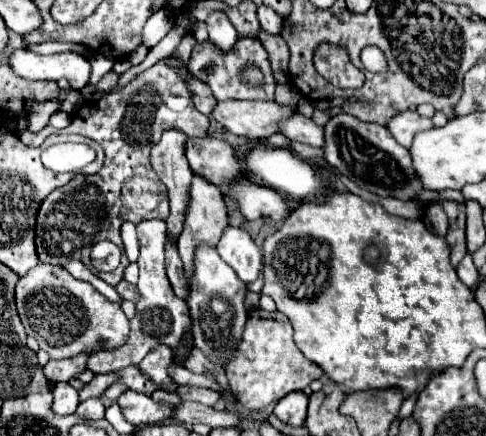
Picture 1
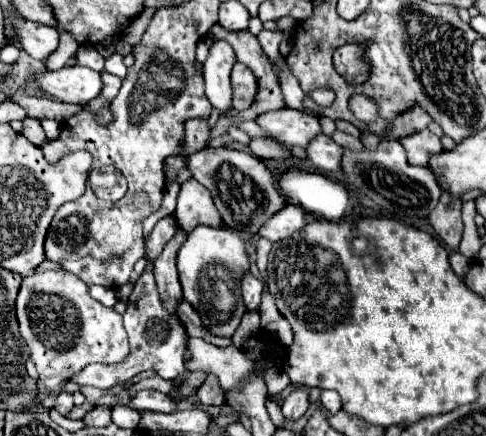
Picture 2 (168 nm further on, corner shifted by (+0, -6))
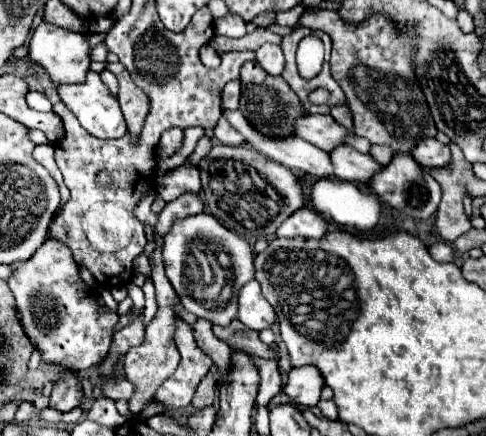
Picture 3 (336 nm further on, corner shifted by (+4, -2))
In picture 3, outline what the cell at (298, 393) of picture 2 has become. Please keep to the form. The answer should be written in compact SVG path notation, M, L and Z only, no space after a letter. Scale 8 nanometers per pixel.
M301 366L301 368L291 368L283 392L289 398L293 398L297 404L313 408L321 400L323 386L325 386L325 382L317 368Z

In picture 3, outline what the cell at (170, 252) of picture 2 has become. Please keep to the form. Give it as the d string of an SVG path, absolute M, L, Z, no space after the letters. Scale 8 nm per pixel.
M161 238L155 240L157 242L157 250L153 254L153 260L151 260L151 280L155 284L155 290L157 290L157 304L159 304L159 310L157 310L157 316L151 320L151 324L147 326L145 330L145 344L141 344L141 348L131 348L127 354L125 354L125 360L123 360L123 368L127 372L127 380L133 384L133 396L129 398L129 412L133 416L139 416L139 412L143 410L143 406L153 400L159 384L163 380L167 380L177 364L179 364L179 352L177 352L177 346L173 342L173 334L175 334L175 320L177 320L177 314L173 312L173 304L179 302L173 286L169 284L167 276L165 276L165 270L163 270L163 258L161 258Z

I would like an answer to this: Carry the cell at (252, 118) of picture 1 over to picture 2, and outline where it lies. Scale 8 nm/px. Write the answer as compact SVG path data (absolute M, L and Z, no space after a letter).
M293 108L265 112L255 120L257 124L261 124L261 128L265 128L265 136L269 140L277 140L287 146L303 148L311 138L315 138L321 132L317 116L309 116Z

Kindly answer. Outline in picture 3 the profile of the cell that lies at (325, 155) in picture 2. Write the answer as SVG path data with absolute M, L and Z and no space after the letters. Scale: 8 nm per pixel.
M339 146L331 152L331 162L335 170L335 178L349 180L353 184L369 184L373 172L383 168L373 160L371 154L361 154L353 146Z

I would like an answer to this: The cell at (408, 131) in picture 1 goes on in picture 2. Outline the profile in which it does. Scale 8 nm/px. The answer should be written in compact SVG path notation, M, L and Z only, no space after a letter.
M427 128L421 132L415 132L413 136L405 136L399 142L405 148L409 162L415 166L427 166L427 154L443 150L439 138L431 134Z

